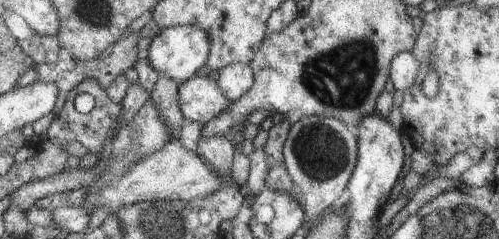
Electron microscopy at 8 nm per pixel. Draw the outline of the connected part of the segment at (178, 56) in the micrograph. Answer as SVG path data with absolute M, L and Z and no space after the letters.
M177 25L161 28L161 33L151 41L146 55L151 67L159 76L183 83L196 76L196 72L207 63L210 49L211 41L207 31L191 25Z

